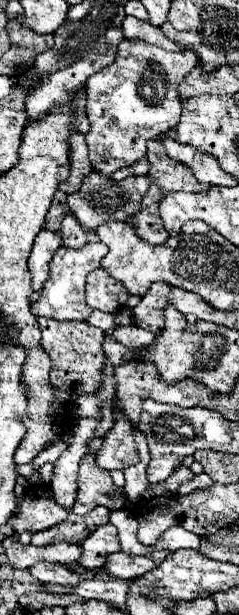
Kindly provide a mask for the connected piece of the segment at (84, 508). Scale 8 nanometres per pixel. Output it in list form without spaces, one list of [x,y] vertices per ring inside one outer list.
[[[86,454],[80,464],[78,496],[72,512],[84,516],[96,506],[106,506],[108,510],[122,510],[126,506],[126,492],[112,482],[108,470],[102,470],[94,464],[94,454]]]

